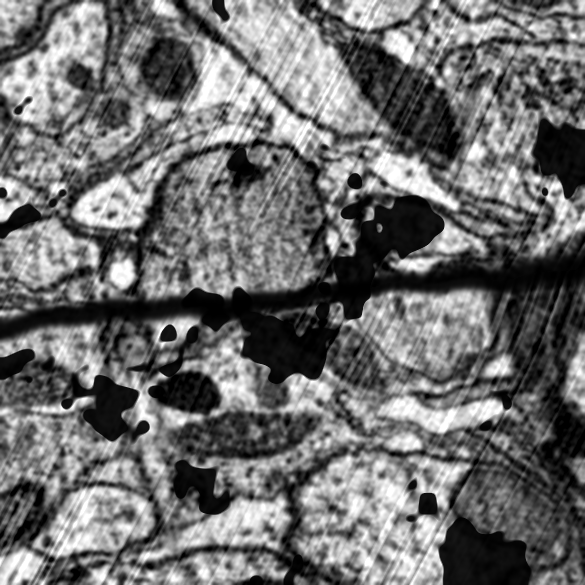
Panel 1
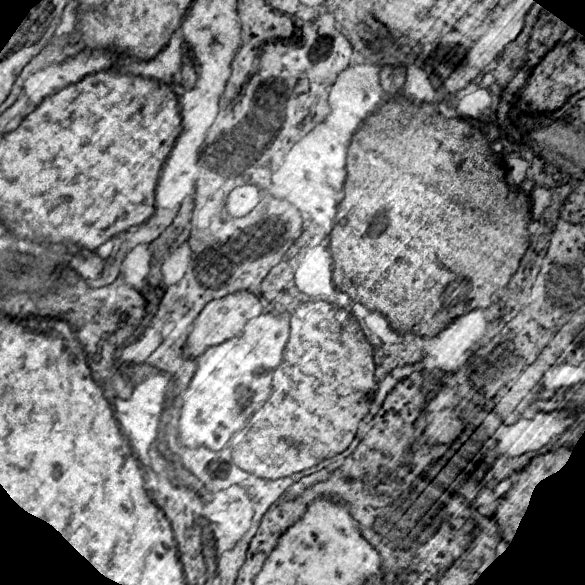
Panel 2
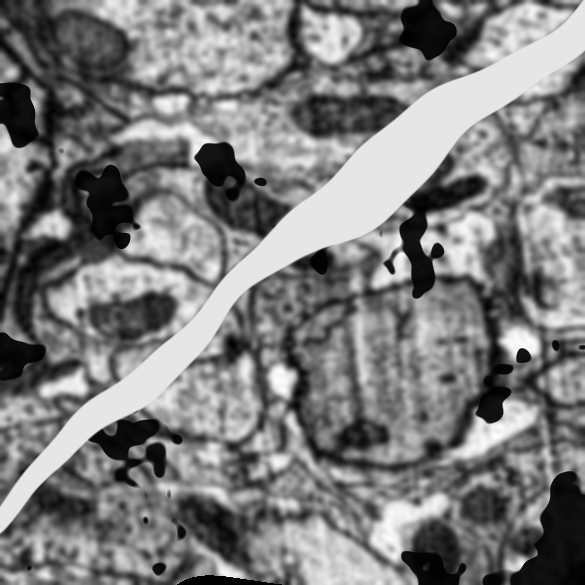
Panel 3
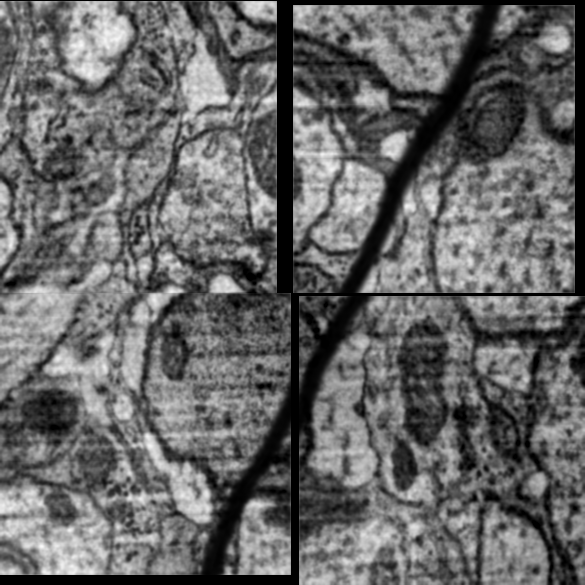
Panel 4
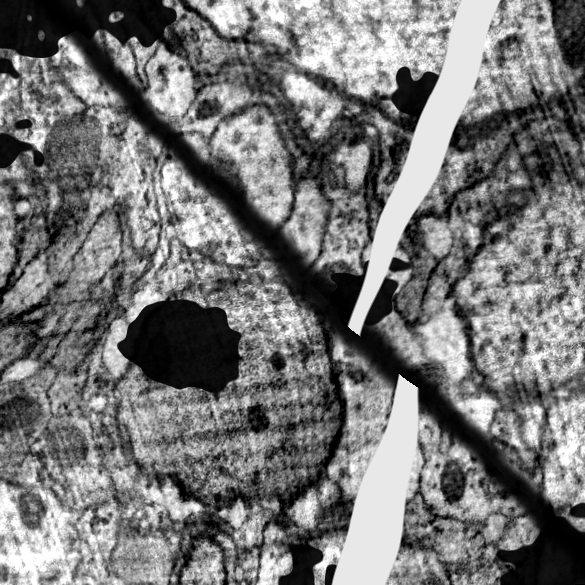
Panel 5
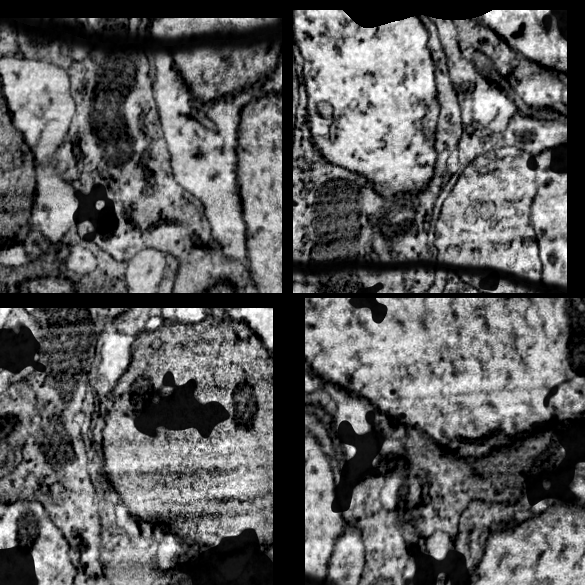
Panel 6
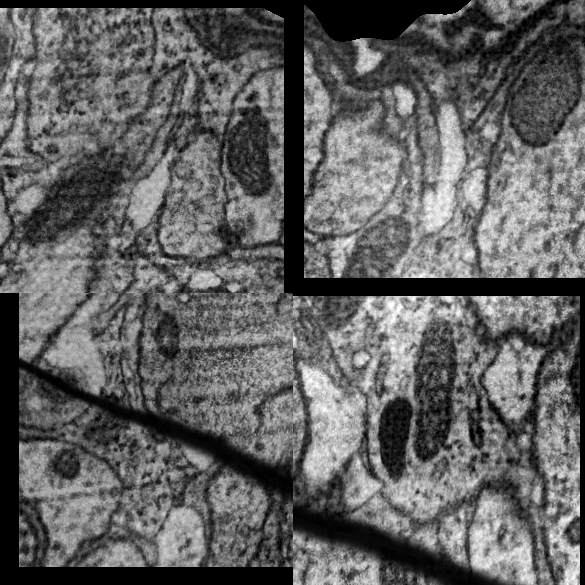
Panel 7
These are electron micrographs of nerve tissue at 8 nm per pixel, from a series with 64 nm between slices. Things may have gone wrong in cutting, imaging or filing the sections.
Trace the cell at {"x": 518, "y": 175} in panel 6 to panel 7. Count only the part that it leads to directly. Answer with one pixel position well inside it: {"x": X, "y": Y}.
{"x": 193, "y": 226}

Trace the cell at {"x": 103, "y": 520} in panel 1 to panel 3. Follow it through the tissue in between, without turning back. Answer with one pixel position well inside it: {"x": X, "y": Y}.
{"x": 525, "y": 35}

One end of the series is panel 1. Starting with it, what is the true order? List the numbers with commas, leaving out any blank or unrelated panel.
1, 7, 3, 4, 5, 2, 6

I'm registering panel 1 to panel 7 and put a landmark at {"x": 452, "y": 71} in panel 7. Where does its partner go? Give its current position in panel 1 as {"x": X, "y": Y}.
{"x": 514, "y": 412}

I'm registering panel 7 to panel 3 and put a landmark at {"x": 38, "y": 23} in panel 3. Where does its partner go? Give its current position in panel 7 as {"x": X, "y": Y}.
{"x": 566, "y": 59}

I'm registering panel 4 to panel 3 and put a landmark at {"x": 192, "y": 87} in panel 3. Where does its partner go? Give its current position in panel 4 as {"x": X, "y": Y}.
{"x": 446, "y": 215}

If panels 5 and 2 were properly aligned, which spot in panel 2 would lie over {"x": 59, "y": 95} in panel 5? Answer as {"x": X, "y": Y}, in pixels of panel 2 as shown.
{"x": 382, "y": 568}

